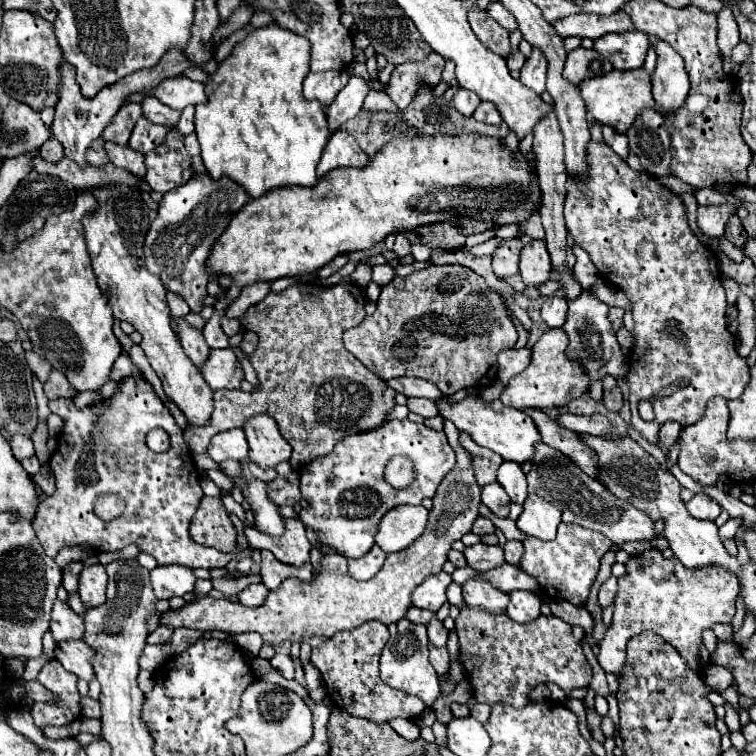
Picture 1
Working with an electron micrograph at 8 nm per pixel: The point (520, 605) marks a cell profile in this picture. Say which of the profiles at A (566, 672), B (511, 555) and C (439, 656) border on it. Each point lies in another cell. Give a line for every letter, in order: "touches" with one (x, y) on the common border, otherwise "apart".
A: touches (520, 622)
B: apart
C: apart

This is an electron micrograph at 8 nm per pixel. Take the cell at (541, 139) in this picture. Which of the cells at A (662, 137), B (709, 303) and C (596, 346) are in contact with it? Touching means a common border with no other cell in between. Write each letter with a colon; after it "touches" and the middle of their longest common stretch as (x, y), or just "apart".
A: apart
B: touches (564, 204)
C: touches (576, 295)

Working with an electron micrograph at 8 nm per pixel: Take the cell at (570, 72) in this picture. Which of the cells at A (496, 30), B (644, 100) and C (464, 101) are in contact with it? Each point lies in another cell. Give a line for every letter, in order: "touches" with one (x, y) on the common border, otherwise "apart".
A: apart
B: touches (595, 76)
C: apart

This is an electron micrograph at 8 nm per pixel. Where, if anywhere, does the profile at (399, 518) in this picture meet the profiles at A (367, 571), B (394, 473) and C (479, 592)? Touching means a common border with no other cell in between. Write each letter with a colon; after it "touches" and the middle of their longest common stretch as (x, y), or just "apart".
A: touches (380, 548)
B: apart
C: apart

